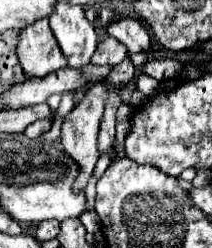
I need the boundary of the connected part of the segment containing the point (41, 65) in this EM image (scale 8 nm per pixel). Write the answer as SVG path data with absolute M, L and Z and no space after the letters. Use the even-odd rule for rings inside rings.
M39 18L19 34L17 56L27 76L47 76L67 66L67 60L49 28L49 18Z

